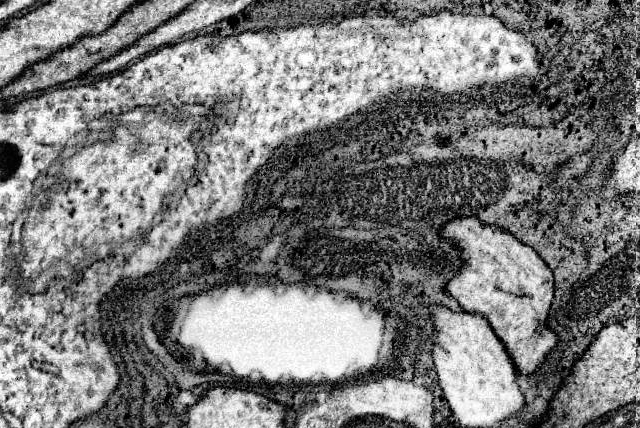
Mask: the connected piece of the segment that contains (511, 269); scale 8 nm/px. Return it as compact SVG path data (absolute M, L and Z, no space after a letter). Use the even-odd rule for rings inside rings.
M475 216L445 224L441 234L461 248L465 260L459 274L447 284L447 292L465 312L475 312L491 324L493 332L507 346L519 372L537 374L549 354L561 344L559 334L545 326L555 292L551 268L533 248L495 226L479 222Z

